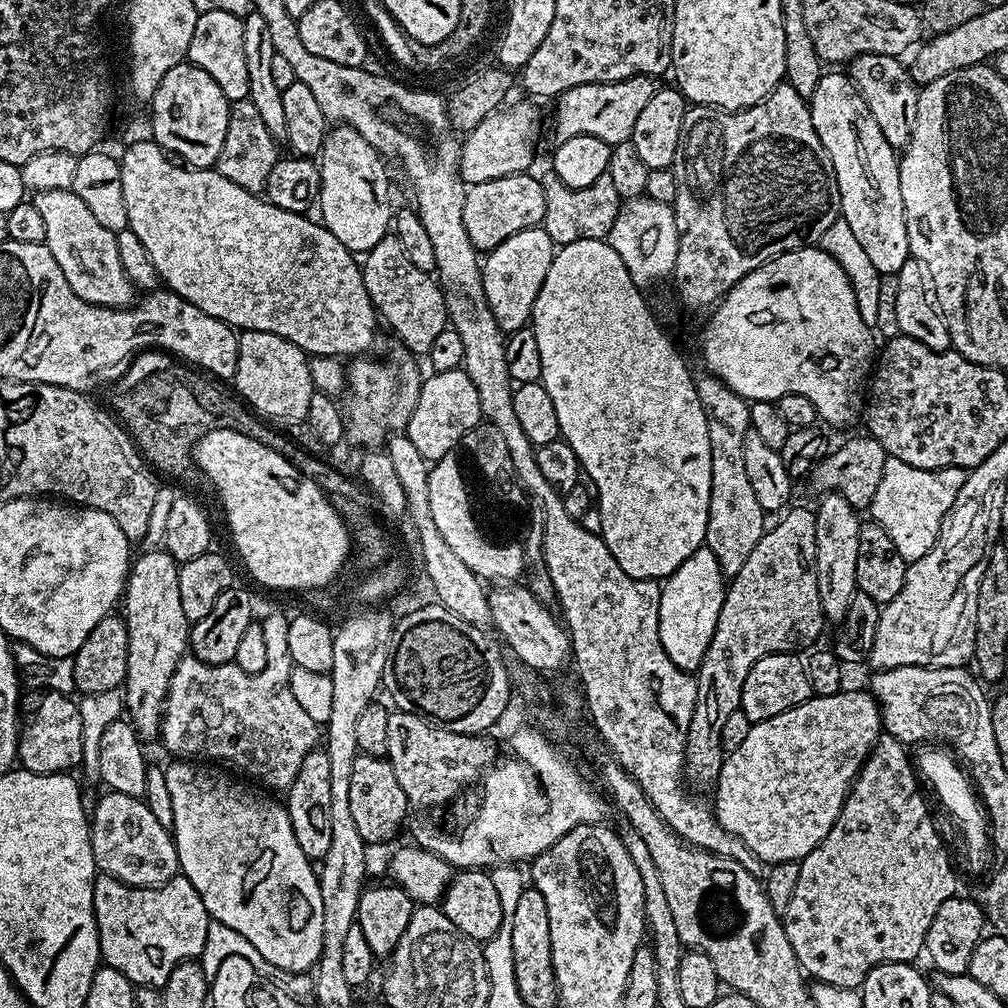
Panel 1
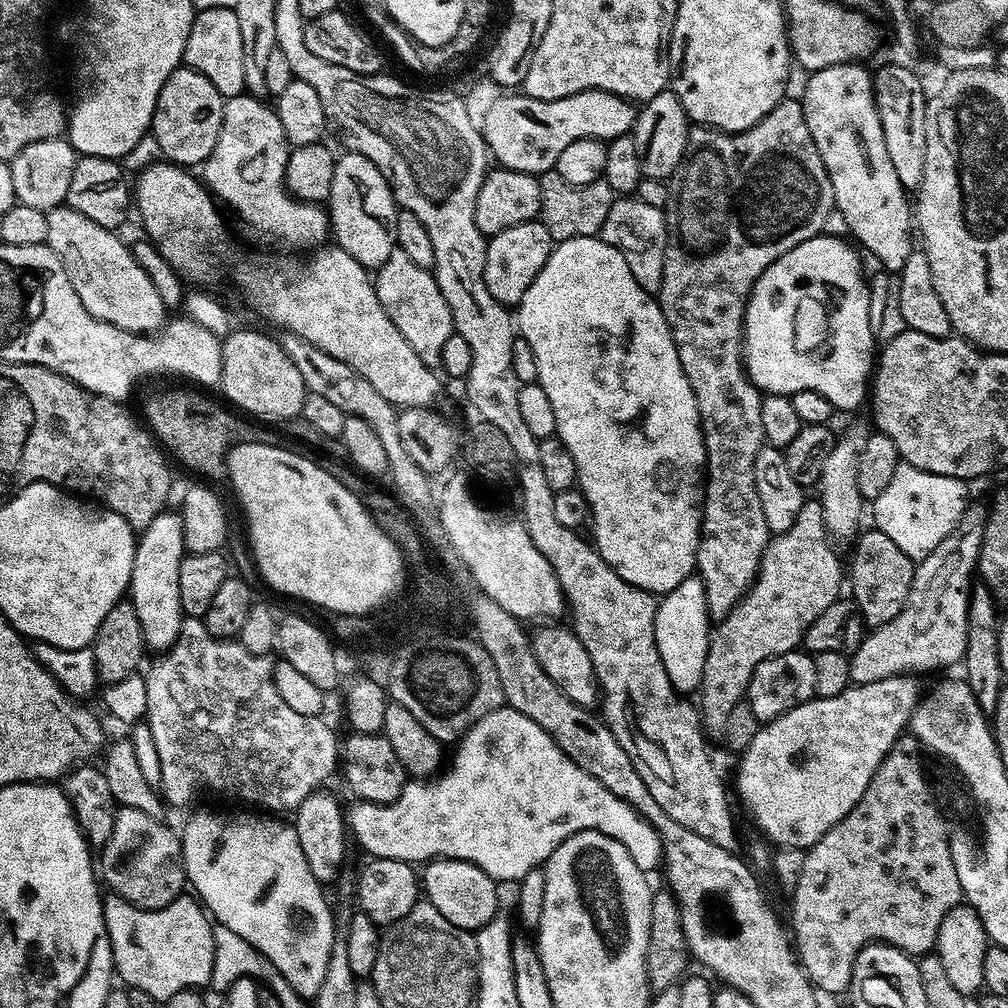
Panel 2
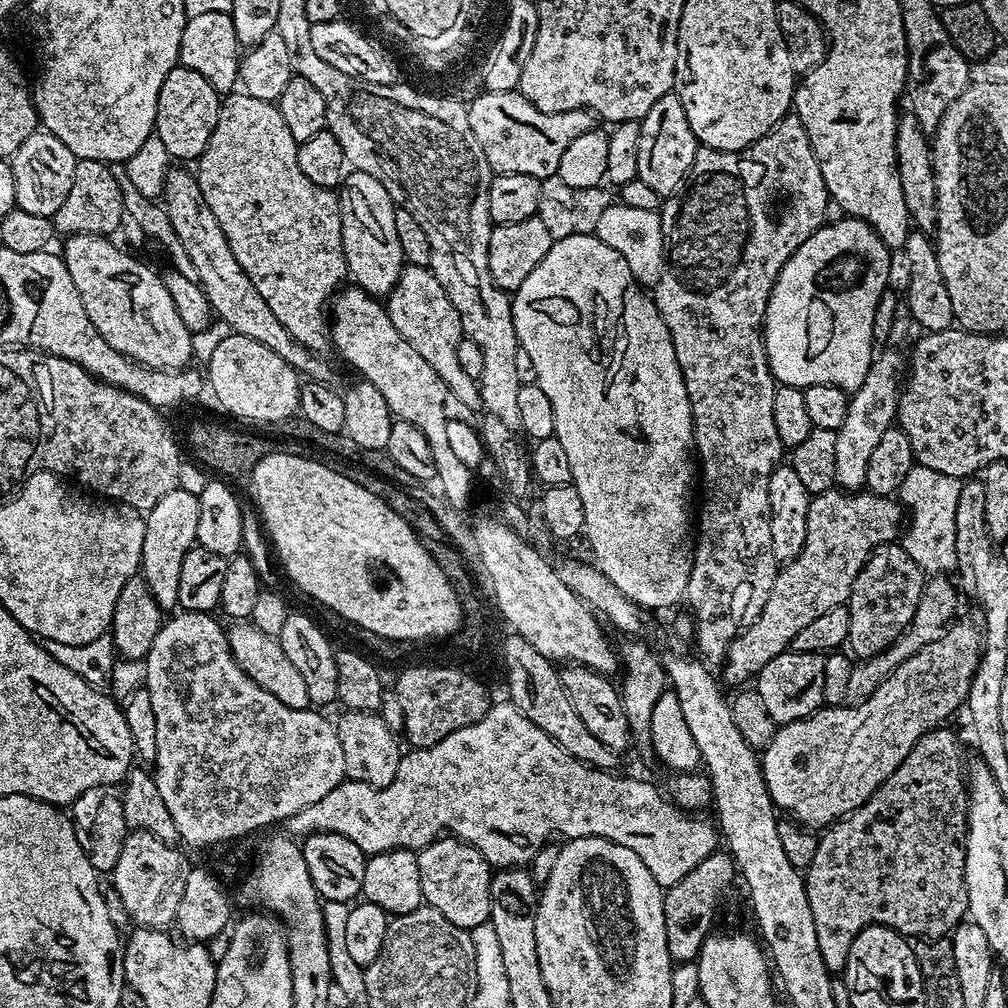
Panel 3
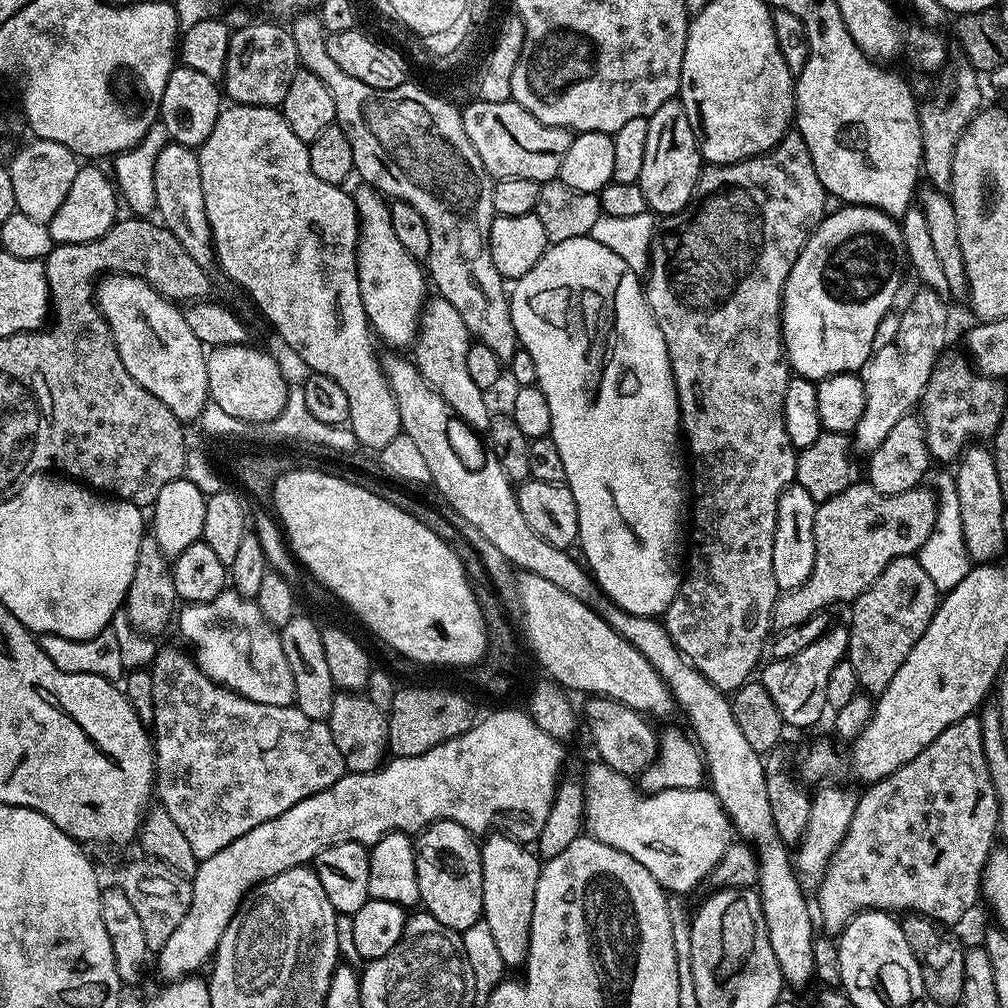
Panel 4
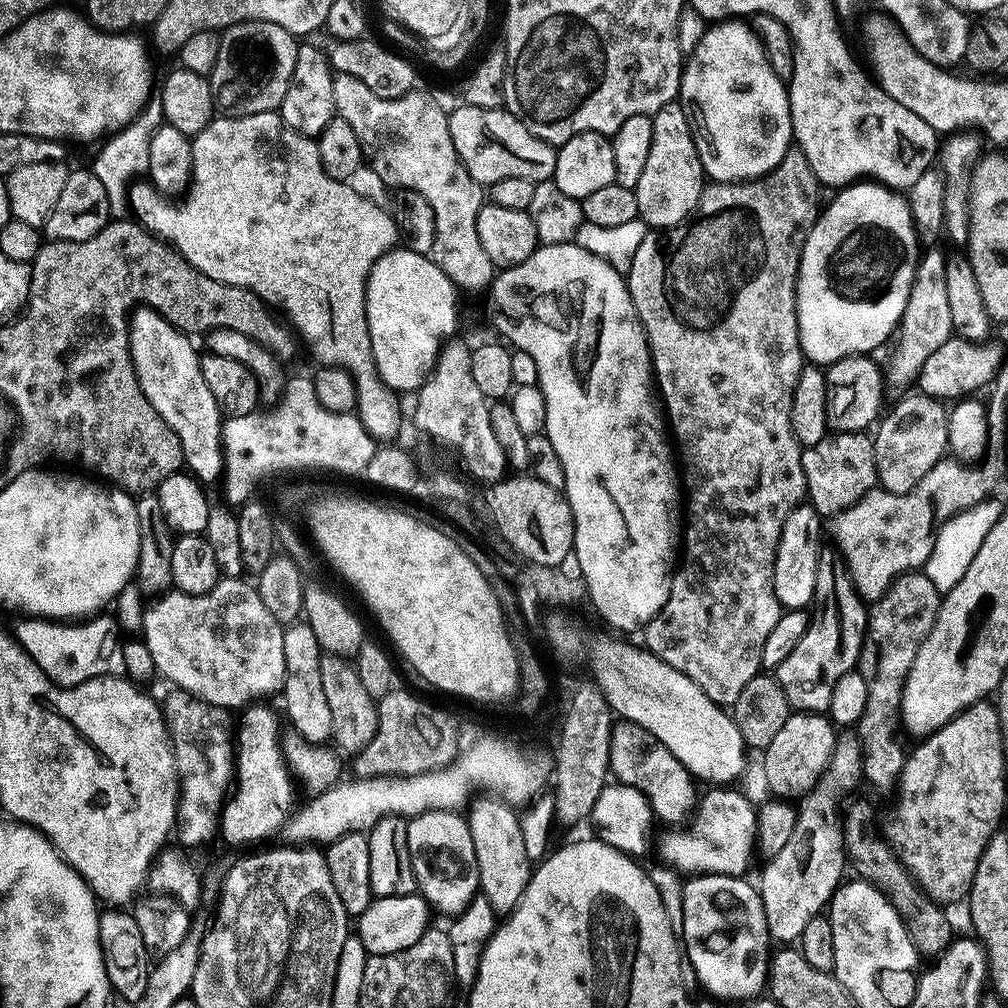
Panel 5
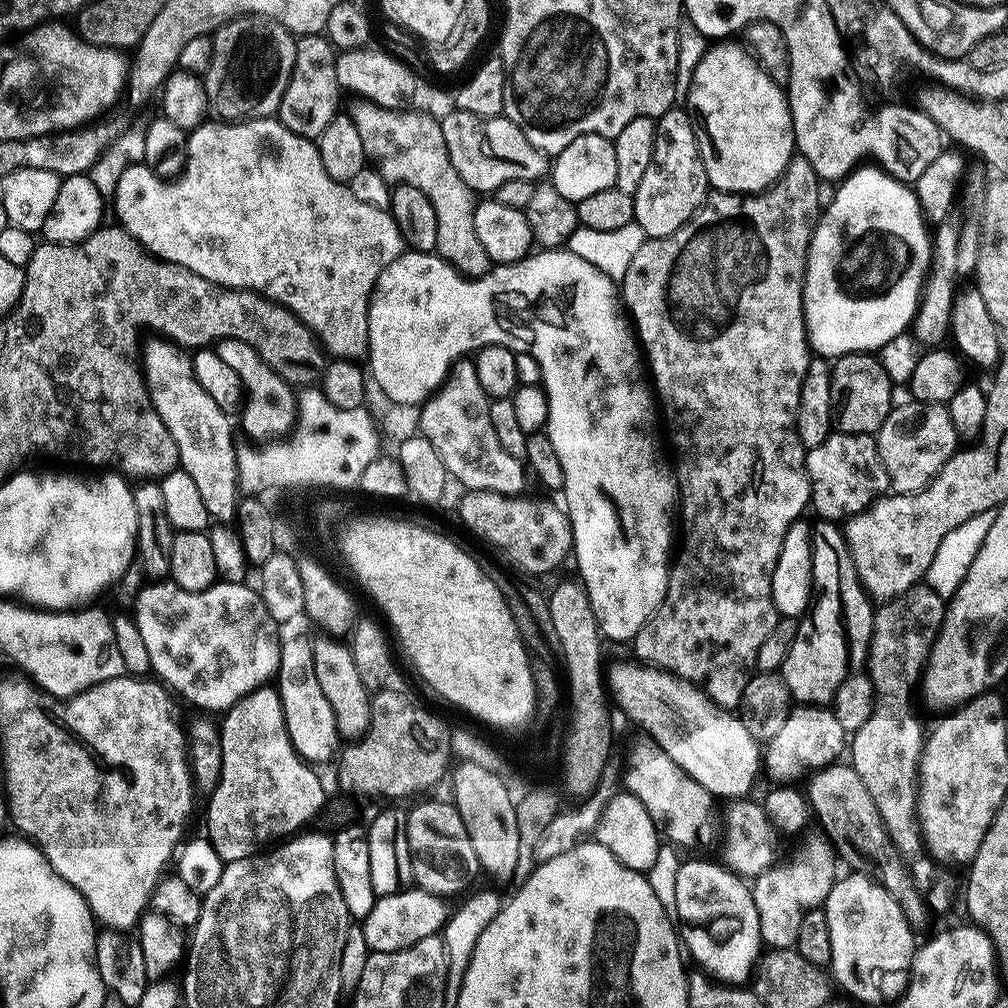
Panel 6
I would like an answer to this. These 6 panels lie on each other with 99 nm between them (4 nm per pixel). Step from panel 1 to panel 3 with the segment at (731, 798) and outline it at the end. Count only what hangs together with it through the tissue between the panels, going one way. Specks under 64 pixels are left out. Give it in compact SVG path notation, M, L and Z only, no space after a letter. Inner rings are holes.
M953 622L944 629L944 632L934 642L930 642L926 646L922 646L922 650L918 650L910 658L906 658L906 662L902 662L899 666L887 676L878 686L878 690L874 690L874 694L870 694L868 700L864 700L861 704L855 706L839 706L829 707L822 706L814 714L810 714L804 720L795 720L789 724L779 725L776 733L770 738L770 742L760 756L760 769L764 772L764 781L768 787L768 793L772 799L772 803L776 805L781 813L787 814L795 823L809 830L824 830L836 823L837 820L849 816L858 806L862 806L870 798L870 794L874 794L874 790L878 790L878 786L882 786L882 782L886 782L886 778L890 778L890 774L894 774L894 770L898 770L898 766L902 766L902 758L906 758L906 754L910 754L910 750L914 750L914 742L918 742L918 738L922 738L922 734L937 726L943 725L947 716L952 716L956 711L965 707L968 691L972 685L972 679L976 673L976 667L980 661L980 650L982 647L982 632L979 627L976 628L972 624L959 624Z

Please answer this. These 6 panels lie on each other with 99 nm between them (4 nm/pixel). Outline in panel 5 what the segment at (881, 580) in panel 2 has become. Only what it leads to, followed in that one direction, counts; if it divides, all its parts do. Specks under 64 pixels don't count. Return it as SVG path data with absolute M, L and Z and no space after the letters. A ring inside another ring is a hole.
M923 570L903 572L882 594L882 598L871 601L868 608L868 626L864 629L864 641L860 647L858 671L866 682L866 706L858 723L860 748L864 751L864 775L876 788L891 789L900 779L900 771L906 759L905 749L900 749L898 741L892 737L898 730L898 715L900 712L900 698L904 693L904 679L910 674L910 666L914 666L914 658L922 646L922 642L930 634L940 609L942 594L930 582L930 578Z

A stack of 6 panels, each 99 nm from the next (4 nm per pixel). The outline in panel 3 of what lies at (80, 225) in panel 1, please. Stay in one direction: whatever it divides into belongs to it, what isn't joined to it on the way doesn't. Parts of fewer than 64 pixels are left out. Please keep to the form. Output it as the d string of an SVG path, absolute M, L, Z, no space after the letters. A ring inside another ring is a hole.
M73 232L67 237L62 251L62 259L66 270L70 270L70 278L74 278L74 287L78 290L78 298L82 298L82 306L86 306L86 314L90 314L90 322L94 322L94 330L114 346L129 360L137 360L145 368L157 370L179 370L193 359L191 338L182 324L182 319L175 310L174 301L163 284L163 275L155 272L148 264L143 264L136 256L123 252L111 239L103 236L91 236L81 232Z

